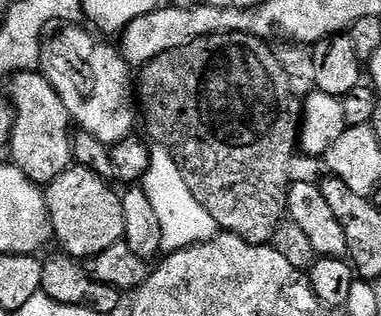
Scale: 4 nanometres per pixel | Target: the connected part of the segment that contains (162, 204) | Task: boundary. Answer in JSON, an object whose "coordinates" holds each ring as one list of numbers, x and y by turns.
{"coordinates":[[155,147,151,151,144,187,152,198,152,206,156,206,156,215,160,217,163,253,179,252,213,240,219,235,220,229,212,214,208,214,208,210,200,206,196,194,188,190,188,182,184,182,184,174,180,174,180,166,176,166,172,154,166,148]]}

